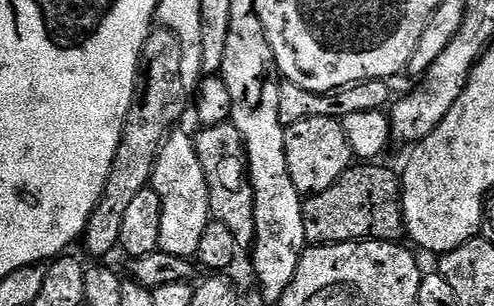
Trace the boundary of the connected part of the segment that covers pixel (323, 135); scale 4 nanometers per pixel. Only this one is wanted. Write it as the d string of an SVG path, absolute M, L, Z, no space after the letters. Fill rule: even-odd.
M331 116L303 118L285 129L287 150L287 174L295 182L295 190L308 198L335 186L335 182L354 163L355 157L343 134L340 119Z

